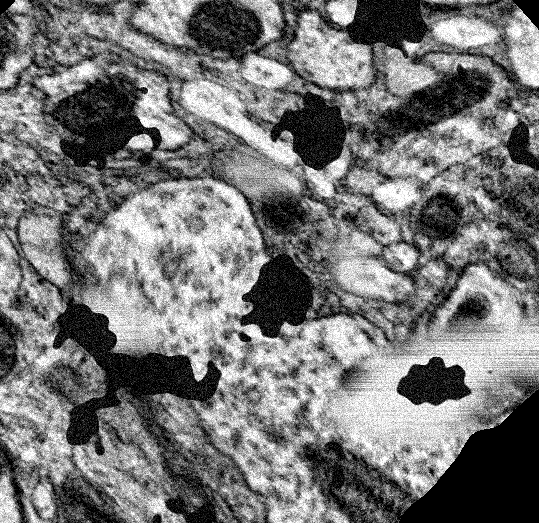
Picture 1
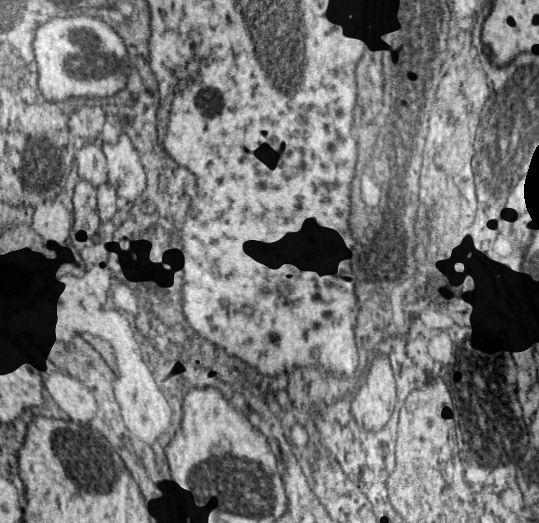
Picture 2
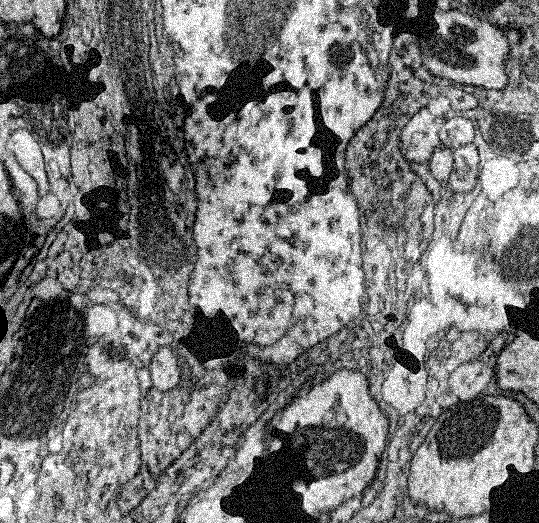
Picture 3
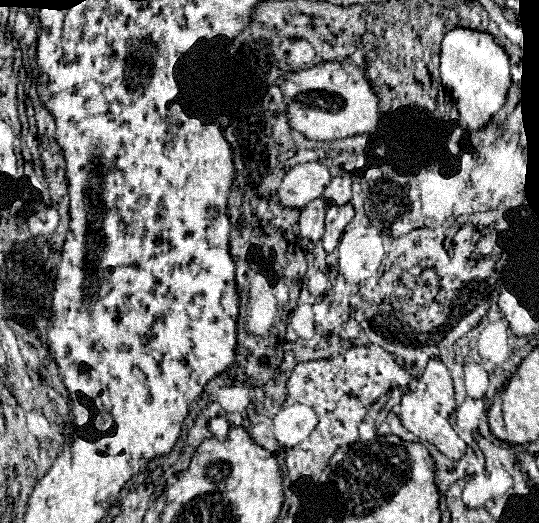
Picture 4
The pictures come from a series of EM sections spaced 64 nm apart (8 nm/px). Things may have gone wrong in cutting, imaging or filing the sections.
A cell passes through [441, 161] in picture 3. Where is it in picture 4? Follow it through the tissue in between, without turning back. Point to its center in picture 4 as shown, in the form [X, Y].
[311, 222]

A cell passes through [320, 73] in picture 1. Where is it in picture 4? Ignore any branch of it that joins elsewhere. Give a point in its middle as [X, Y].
[424, 417]

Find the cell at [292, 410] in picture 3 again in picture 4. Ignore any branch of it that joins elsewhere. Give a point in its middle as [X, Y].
[230, 494]

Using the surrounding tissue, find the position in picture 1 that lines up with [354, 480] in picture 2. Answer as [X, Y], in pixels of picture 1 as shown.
[8, 176]

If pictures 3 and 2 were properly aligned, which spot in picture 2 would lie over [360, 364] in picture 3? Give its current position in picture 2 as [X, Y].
[194, 381]

